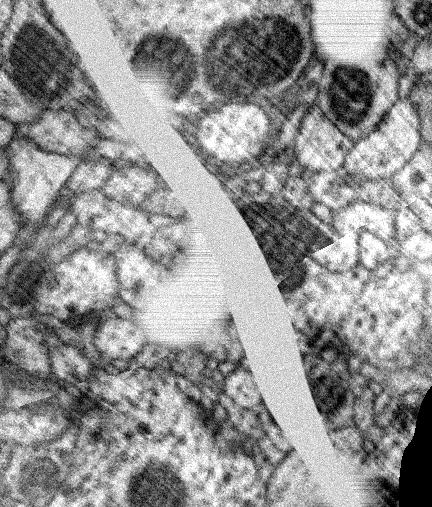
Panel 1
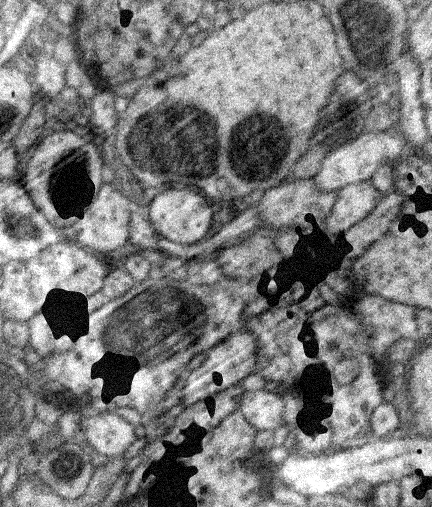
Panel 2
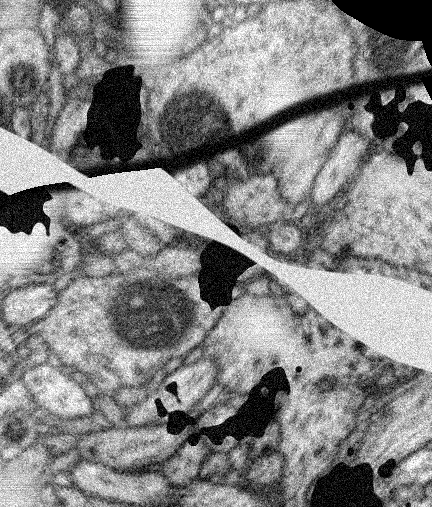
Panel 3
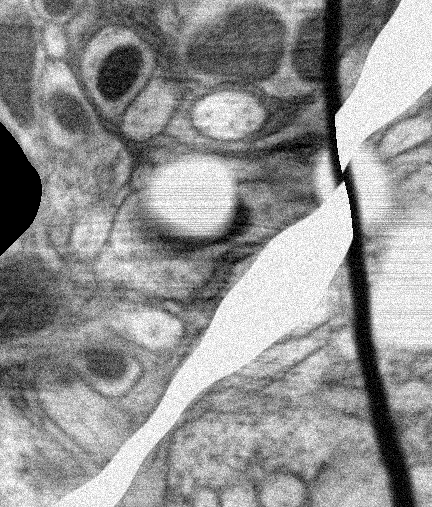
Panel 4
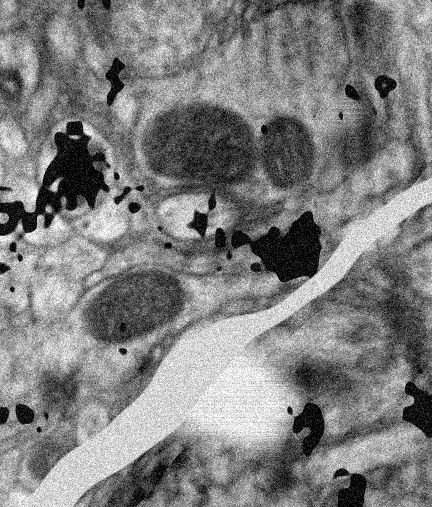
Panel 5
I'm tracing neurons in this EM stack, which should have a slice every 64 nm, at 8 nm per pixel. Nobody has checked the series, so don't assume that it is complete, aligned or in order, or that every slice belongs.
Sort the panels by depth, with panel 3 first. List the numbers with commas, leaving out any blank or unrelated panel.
3, 4, 2, 5, 1

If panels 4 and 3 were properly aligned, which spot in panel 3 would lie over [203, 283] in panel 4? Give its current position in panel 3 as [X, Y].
[133, 386]

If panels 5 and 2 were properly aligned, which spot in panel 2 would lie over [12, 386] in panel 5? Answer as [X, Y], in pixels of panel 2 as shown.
[21, 405]

